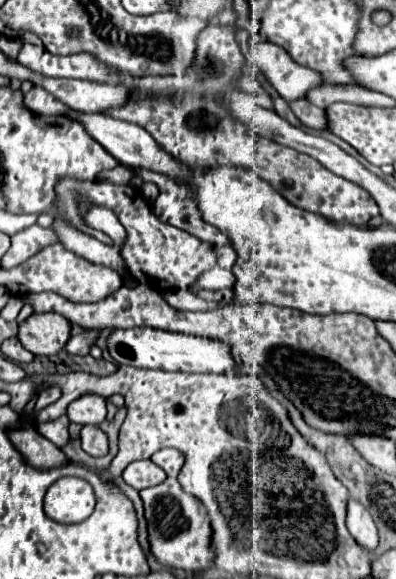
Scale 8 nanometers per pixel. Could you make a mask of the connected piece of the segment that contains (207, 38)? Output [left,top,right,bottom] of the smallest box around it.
[18,25,380,225]

